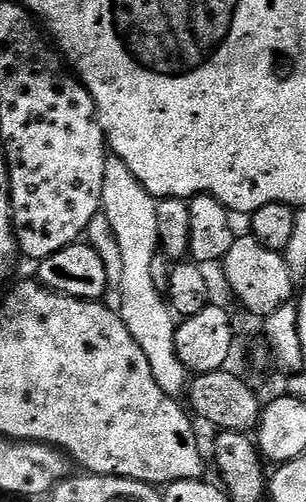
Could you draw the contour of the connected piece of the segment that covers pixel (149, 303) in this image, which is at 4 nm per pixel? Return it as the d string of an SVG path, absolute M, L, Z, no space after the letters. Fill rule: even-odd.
M111 154L105 162L105 186L101 186L101 198L101 214L89 222L85 233L86 243L101 254L108 285L120 283L118 314L129 334L133 334L133 342L141 346L141 354L145 354L145 359L149 361L153 378L157 378L157 386L161 386L165 394L182 397L189 387L189 373L181 358L177 358L177 317L171 311L164 289L153 283L153 258L161 252L156 197L151 196L149 190L137 182L137 178L133 178L133 170L129 170L121 158Z

